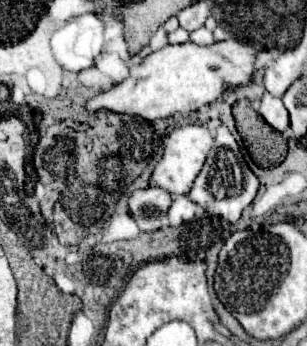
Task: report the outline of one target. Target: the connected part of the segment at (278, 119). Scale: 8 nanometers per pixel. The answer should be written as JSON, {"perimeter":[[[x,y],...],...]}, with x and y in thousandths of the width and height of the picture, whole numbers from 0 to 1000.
{"perimeter":[[[860,272],[853,295],[847,295],[847,312],[840,312],[840,329],[906,382],[932,382],[945,370],[945,353],[938,353],[938,318],[932,306],[919,301],[912,283],[886,277],[886,272]]]}

